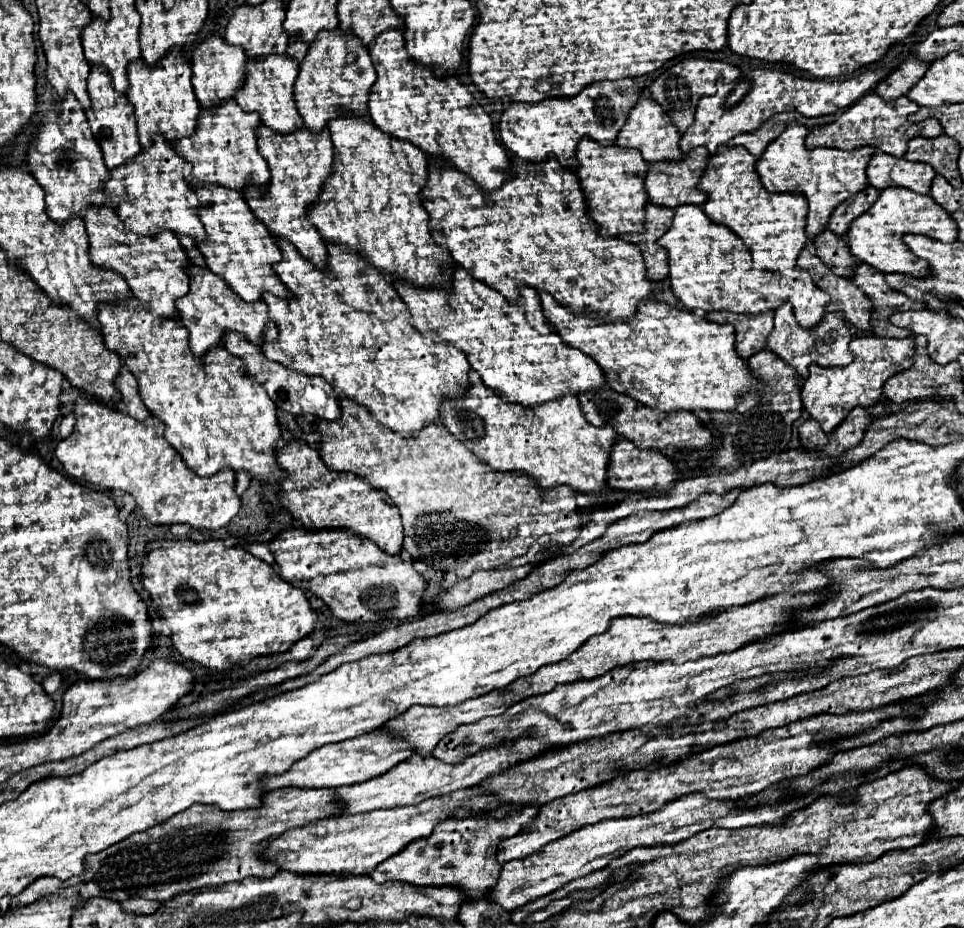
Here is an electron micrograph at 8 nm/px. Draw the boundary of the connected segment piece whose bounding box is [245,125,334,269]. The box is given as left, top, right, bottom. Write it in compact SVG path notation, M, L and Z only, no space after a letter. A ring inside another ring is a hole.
M258 127L258 147L270 167L270 183L263 193L248 185L245 198L256 217L268 227L274 237L288 239L306 259L310 259L316 267L326 267L326 245L318 231L314 231L308 221L308 203L312 203L326 177L332 173L332 141L330 131L322 131L322 135L310 135L304 127L294 129L292 133L278 135L276 131ZM255 198L255 199L252 199ZM264 198L264 199L260 199ZM251 200L252 201L249 201Z

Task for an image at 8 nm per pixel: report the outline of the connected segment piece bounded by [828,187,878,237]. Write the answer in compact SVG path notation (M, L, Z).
M866 187L864 191L860 191L856 197L850 197L848 201L844 201L840 207L834 209L828 229L840 237L846 237L846 227L850 227L850 223L862 215L864 211L870 209L870 205L878 199L876 189L874 187Z

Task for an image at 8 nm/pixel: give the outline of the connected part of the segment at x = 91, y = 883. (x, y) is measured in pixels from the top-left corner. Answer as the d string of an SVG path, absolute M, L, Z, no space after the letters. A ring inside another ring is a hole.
M284 787L284 789L270 791L264 797L264 805L258 809L250 809L250 811L226 813L218 807L194 805L192 823L188 829L184 827L184 831L182 831L182 825L174 825L174 821L170 825L170 821L166 821L158 827L152 827L150 831L136 833L130 839L124 839L124 843L116 843L102 853L90 855L90 859L86 859L86 869L80 877L74 877L72 881L66 881L66 883L62 883L60 879L50 879L50 877L36 879L34 885L30 885L26 891L22 891L22 895L14 897L14 903L30 905L44 895L64 889L66 885L76 885L84 899L106 897L112 901L126 901L130 897L144 897L144 899L156 899L156 901L164 903L166 899L174 899L174 895L180 895L180 893L192 893L192 891L200 891L204 887L216 887L216 885L224 885L230 881L242 881L246 877L266 879L266 877L278 873L278 867L274 867L274 863L262 863L262 859L256 857L256 855L262 855L262 851L266 849L266 843L270 843L270 839L276 839L278 835L282 835L282 831L290 831L294 827L306 827L306 823L312 823L316 819L332 817L334 811L338 811L338 797L334 797L334 789L298 789L298 787Z

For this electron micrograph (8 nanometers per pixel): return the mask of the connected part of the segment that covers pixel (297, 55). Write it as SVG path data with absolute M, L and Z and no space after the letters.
M290 39L290 44L287 48L287 55L292 55L293 59L296 59L299 64L307 54L309 46L306 43L302 43L302 39Z

